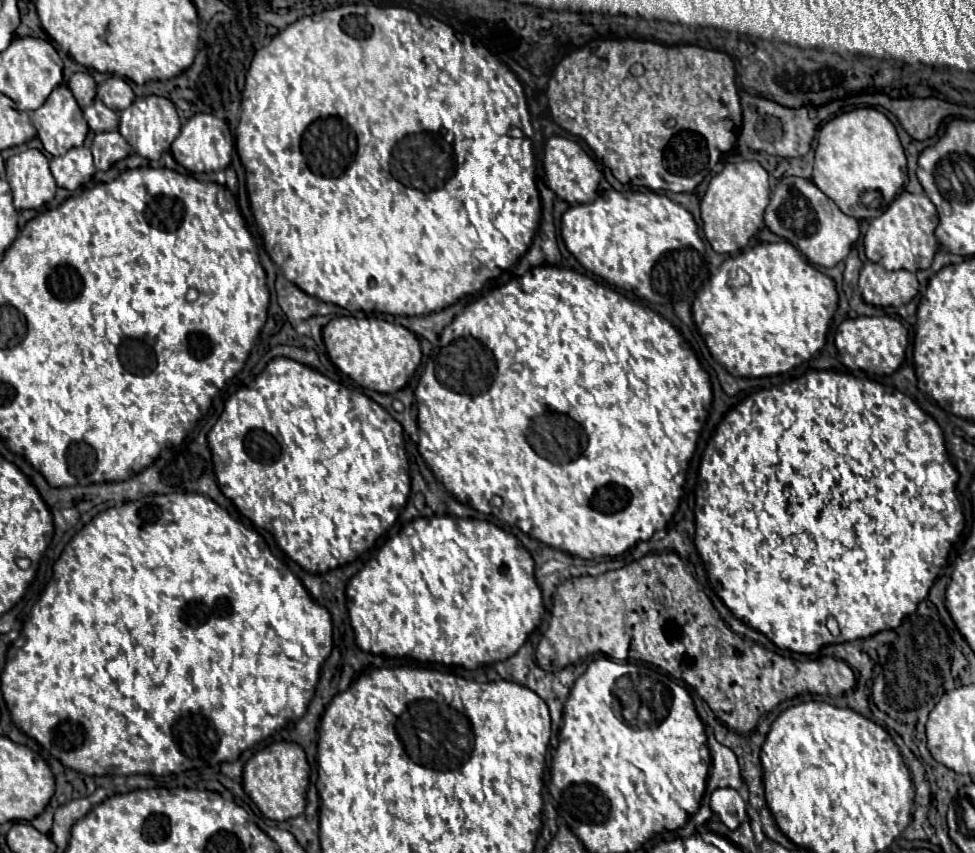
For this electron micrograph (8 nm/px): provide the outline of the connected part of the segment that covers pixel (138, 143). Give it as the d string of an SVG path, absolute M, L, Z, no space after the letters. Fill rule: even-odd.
M150 95L142 99L134 99L134 103L120 113L120 135L132 145L132 149L142 155L144 159L158 161L160 155L170 149L172 141L180 133L180 119L176 113L176 107L170 99Z

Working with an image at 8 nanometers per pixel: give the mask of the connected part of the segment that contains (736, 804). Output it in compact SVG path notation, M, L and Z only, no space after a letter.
M718 789L718 791L714 791L710 807L728 829L736 829L742 821L748 819L746 803L738 795L738 791L734 791L734 789Z

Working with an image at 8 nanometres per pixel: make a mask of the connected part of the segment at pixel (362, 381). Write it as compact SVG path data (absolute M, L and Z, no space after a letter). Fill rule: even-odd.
M341 316L332 319L322 329L322 337L332 363L358 385L378 393L396 393L402 389L422 359L420 343L412 331L376 317L357 319Z

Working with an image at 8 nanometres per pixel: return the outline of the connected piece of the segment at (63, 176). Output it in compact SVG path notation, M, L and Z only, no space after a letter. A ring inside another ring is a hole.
M74 147L66 155L54 157L50 161L50 169L58 187L64 187L68 191L86 185L96 171L92 163L92 153L86 147Z

